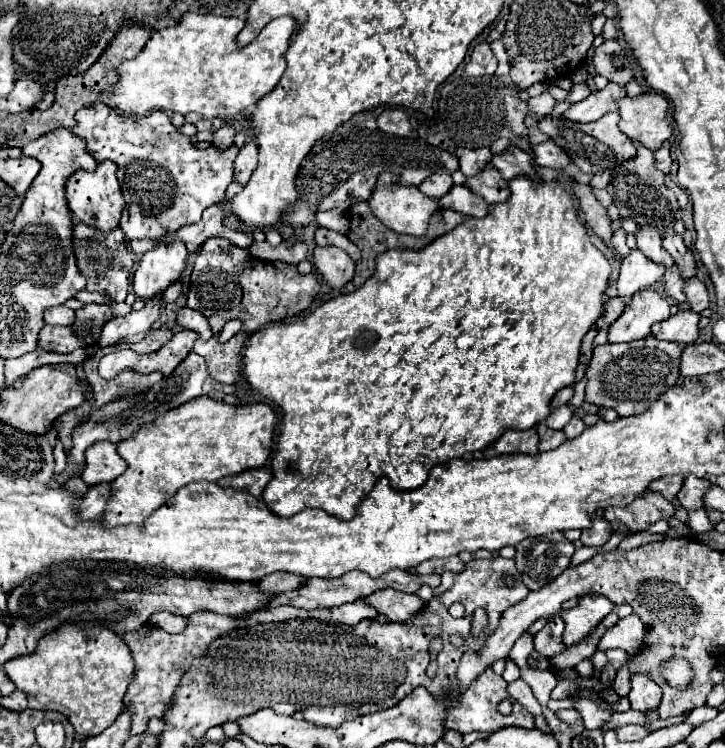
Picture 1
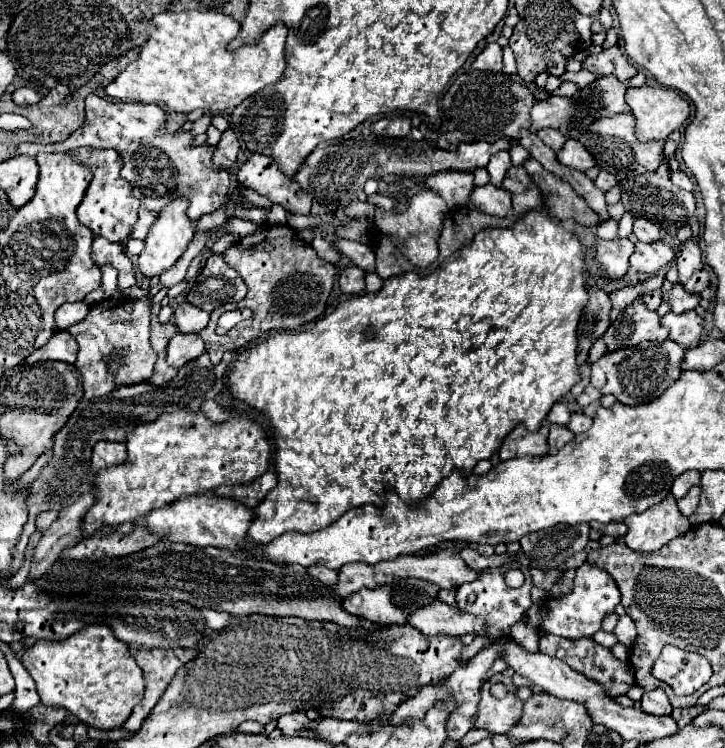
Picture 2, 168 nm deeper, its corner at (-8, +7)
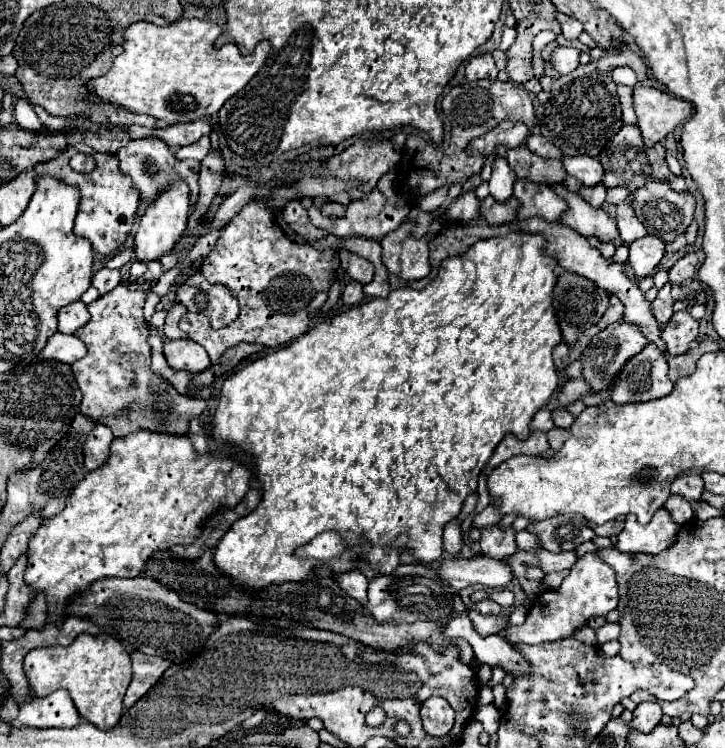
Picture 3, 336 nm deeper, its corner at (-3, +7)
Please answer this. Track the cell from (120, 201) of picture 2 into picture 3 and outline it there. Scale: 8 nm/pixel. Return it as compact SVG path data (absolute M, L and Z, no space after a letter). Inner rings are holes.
M79 143L79 145L73 145L69 151L65 151L65 155L59 155L59 159L51 159L51 161L39 163L35 167L37 177L39 175L51 175L51 177L59 179L61 183L65 183L65 179L69 179L69 175L71 175L71 181L77 183L75 187L79 189L79 195L81 195L79 213L77 213L77 219L75 219L73 233L77 237L89 239L91 245L93 245L93 251L97 251L103 257L109 257L115 251L119 251L119 247L123 247L123 243L125 243L125 239L127 239L127 235L133 227L133 219L135 219L135 213L137 213L137 201L139 201L137 188L132 179L129 179L129 175L123 175L119 171L119 160L114 156L115 154L97 153L93 147L89 147L85 143ZM75 153L91 155L95 159L97 167L91 173L75 173L69 167L69 159ZM113 167L115 167L115 171L113 171ZM123 205L127 205L129 209L119 209ZM83 215L85 215L85 219L83 219Z

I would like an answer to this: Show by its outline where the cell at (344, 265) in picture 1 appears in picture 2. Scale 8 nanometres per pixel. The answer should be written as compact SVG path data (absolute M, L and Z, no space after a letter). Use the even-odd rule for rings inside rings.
M348 265L342 275L340 275L340 289L344 293L352 293L352 295L358 295L364 291L364 271L356 265Z

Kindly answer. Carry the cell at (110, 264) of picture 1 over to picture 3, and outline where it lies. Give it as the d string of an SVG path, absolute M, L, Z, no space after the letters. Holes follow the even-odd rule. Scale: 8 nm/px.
M99 271L99 273L95 273L95 277L93 277L93 281L91 281L91 285L93 285L101 295L109 293L109 291L115 289L119 283L121 283L119 271Z

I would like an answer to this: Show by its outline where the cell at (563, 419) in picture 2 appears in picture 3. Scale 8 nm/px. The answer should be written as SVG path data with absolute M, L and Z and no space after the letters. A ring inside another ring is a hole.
M541 409L541 411L533 417L533 421L531 421L531 429L539 429L539 431L543 431L543 433L547 433L551 427L553 427L553 417L551 417L551 413L549 413L547 409Z

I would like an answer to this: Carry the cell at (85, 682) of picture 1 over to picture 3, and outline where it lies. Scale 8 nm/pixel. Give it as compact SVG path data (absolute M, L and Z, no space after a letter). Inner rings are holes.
M81 633L69 647L41 647L41 649L33 649L27 657L25 657L25 675L29 679L29 687L37 697L45 697L57 689L67 689L75 701L75 707L79 709L81 717L89 723L93 723L95 727L101 729L109 729L115 727L123 715L123 695L131 683L131 657L129 653L123 649L123 645L113 639L111 635L87 635Z

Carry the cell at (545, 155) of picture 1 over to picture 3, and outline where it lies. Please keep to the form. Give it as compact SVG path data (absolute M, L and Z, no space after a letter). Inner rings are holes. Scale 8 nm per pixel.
M575 155L575 157L565 157L563 159L563 167L565 171L575 177L577 181L581 181L585 187L595 187L603 181L603 165L593 159L593 157L585 157L585 155Z

